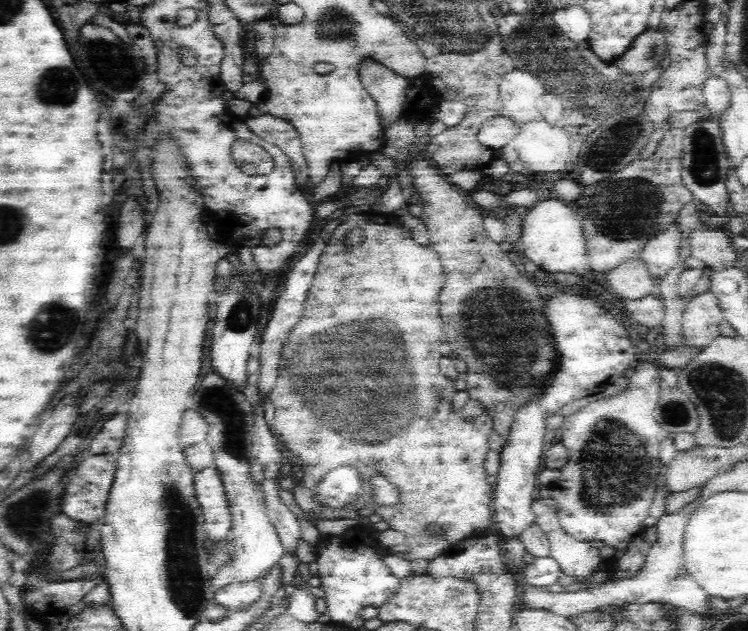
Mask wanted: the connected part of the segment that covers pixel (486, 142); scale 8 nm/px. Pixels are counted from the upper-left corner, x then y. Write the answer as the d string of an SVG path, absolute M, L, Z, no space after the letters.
M498 116L494 120L488 120L480 132L476 134L476 140L480 146L484 148L492 148L492 150L502 150L504 146L508 146L520 132L520 126L504 116Z

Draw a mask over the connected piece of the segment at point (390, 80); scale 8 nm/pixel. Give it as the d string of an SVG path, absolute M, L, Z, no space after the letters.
M364 58L360 64L360 76L364 88L374 98L380 118L388 122L388 126L400 122L400 106L404 102L406 78L392 72L388 66L380 64L374 58Z

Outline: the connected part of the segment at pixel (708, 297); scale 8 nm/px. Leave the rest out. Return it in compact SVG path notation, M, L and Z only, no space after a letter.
M706 292L692 298L690 302L686 302L684 308L686 308L682 320L682 334L686 338L684 344L702 350L720 338L722 334L720 328L726 318L714 292Z

